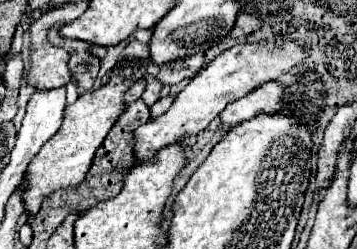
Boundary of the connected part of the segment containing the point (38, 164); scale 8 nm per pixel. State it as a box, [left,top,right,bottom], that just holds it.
[24,42,150,214]

